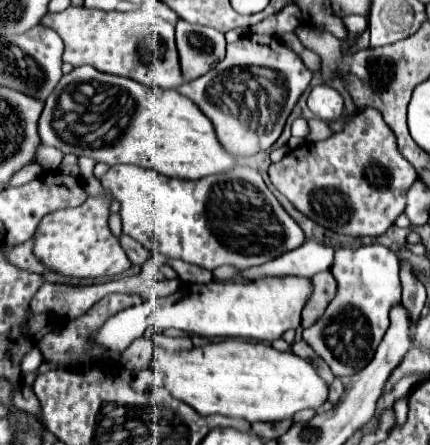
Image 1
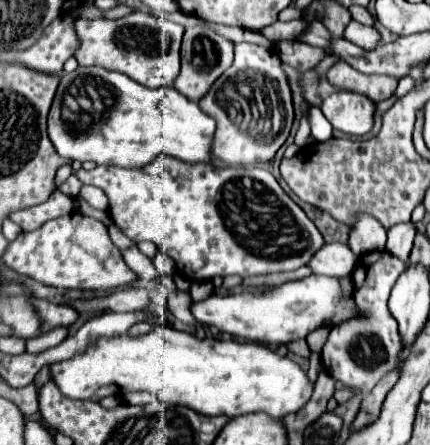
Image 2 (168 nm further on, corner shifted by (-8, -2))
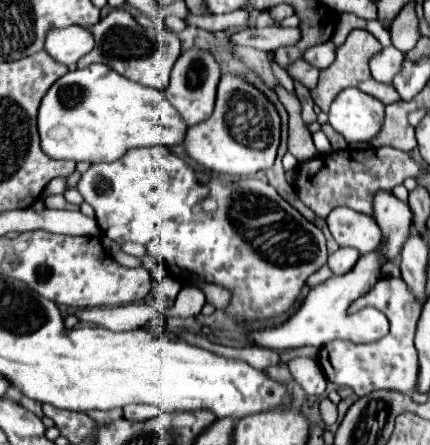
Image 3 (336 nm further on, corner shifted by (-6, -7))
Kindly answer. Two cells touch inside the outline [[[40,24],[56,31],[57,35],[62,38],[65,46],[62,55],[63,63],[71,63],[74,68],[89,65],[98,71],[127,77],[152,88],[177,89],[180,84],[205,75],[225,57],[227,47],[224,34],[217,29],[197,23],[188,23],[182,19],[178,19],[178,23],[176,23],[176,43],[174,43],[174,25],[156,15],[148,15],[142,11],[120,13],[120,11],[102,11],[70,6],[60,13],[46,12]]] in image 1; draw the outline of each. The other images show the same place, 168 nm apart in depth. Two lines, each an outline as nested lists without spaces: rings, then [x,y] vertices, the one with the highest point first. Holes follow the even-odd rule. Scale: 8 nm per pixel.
[[[70,6],[60,13],[46,12],[40,24],[49,27],[56,31],[57,35],[60,35],[65,46],[62,61],[63,63],[71,63],[74,68],[89,65],[98,71],[109,73],[109,75],[127,77],[152,88],[177,89],[180,84],[185,82],[180,68],[178,48],[174,43],[174,25],[156,17],[156,15],[148,15],[142,11],[120,13],[120,11],[102,11]]]
[[[178,19],[175,34],[185,82],[205,75],[225,57],[225,36],[213,27]]]

